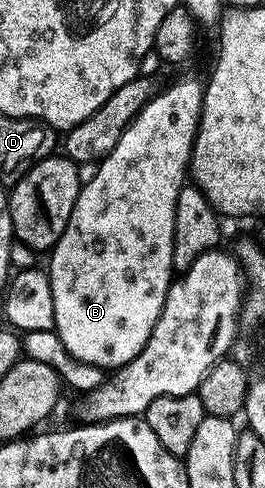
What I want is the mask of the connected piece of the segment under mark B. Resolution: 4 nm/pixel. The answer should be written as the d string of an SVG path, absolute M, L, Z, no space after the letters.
M183 78L172 86L167 86L163 91L152 93L151 99L144 104L141 112L128 126L123 129L115 147L103 158L102 162L94 167L95 175L84 181L79 187L77 204L73 204L73 212L69 216L69 224L65 224L65 232L57 240L57 244L49 251L51 257L51 274L49 270L49 281L53 292L53 312L55 321L53 329L55 334L65 344L65 348L76 358L85 364L93 364L101 367L104 372L114 371L120 366L129 364L145 348L157 320L161 316L161 308L165 304L165 296L169 292L173 281L173 224L177 212L177 196L181 188L188 181L189 167L191 164L191 153L195 137L199 131L199 117L203 111L203 92L205 86L202 81L195 78Z

